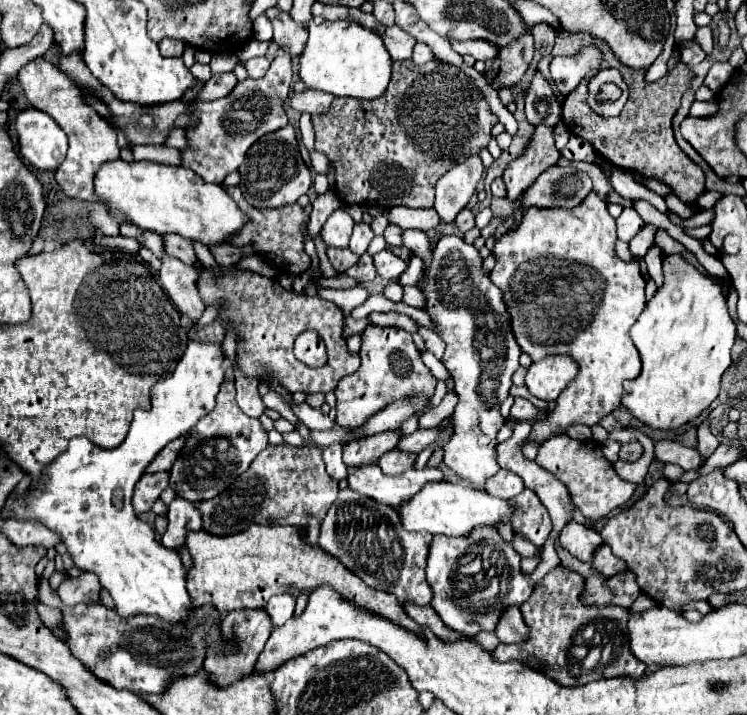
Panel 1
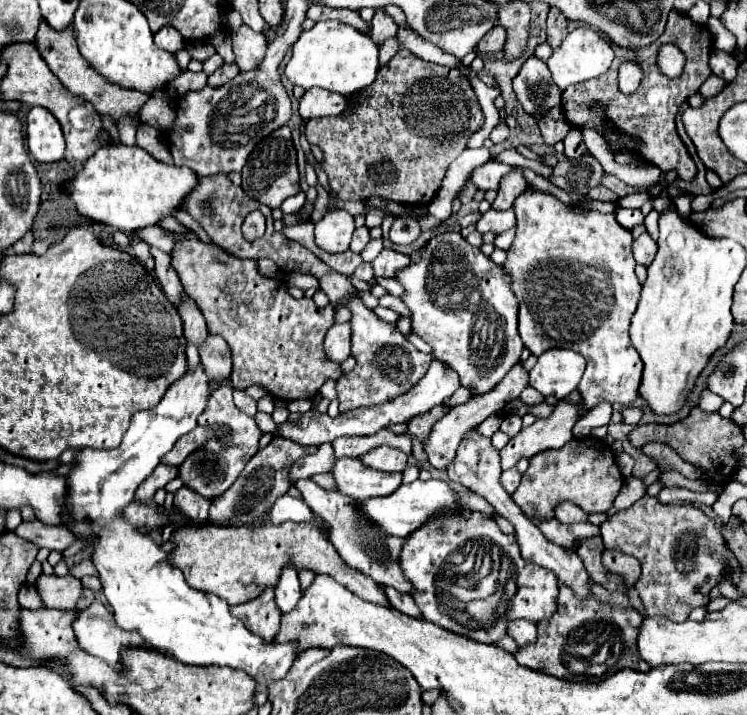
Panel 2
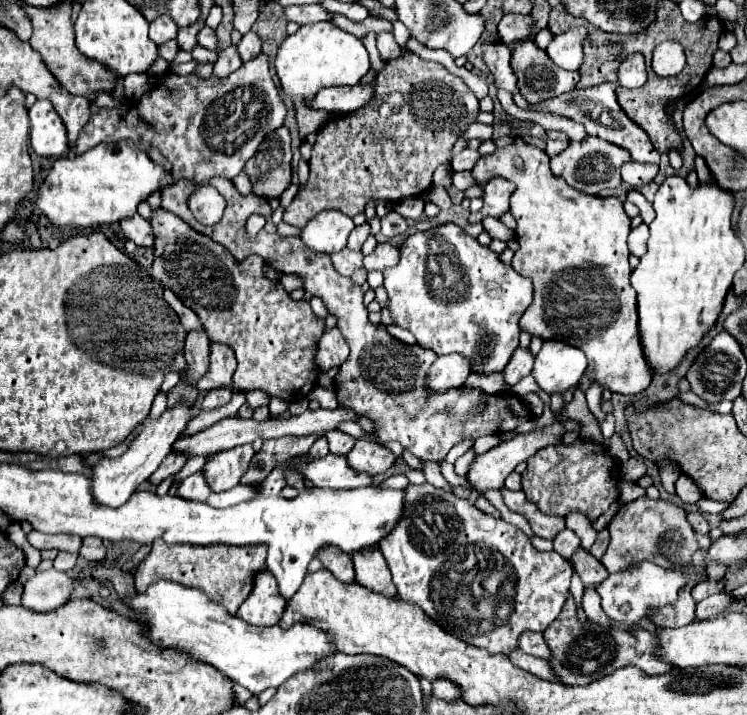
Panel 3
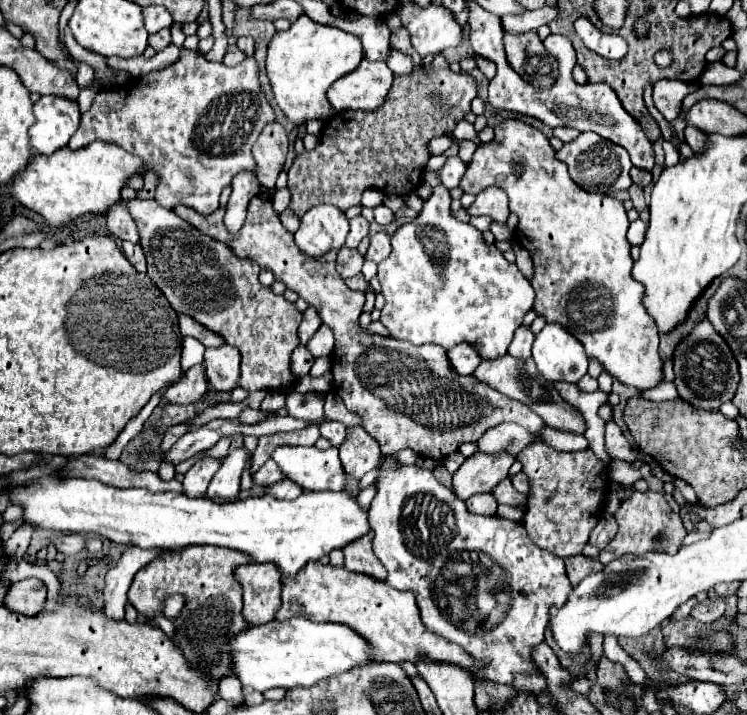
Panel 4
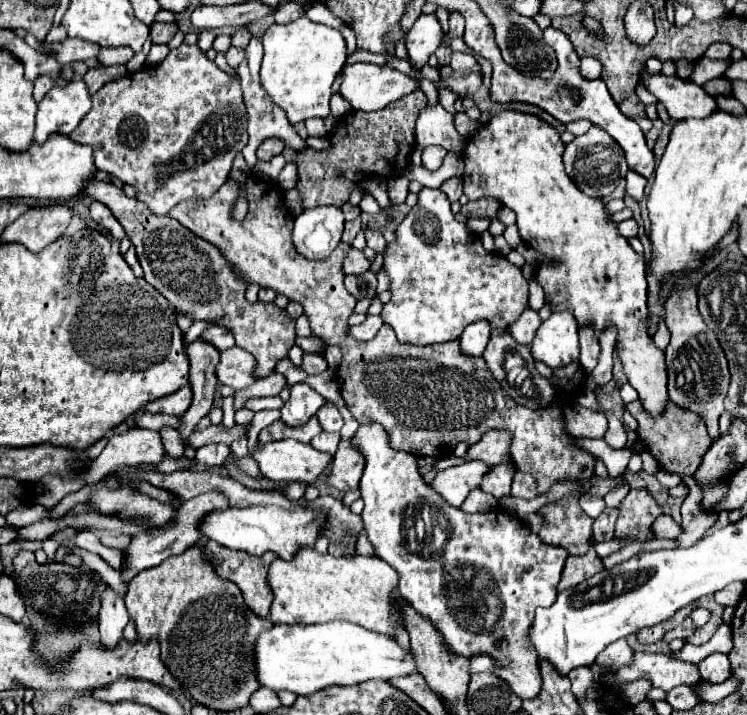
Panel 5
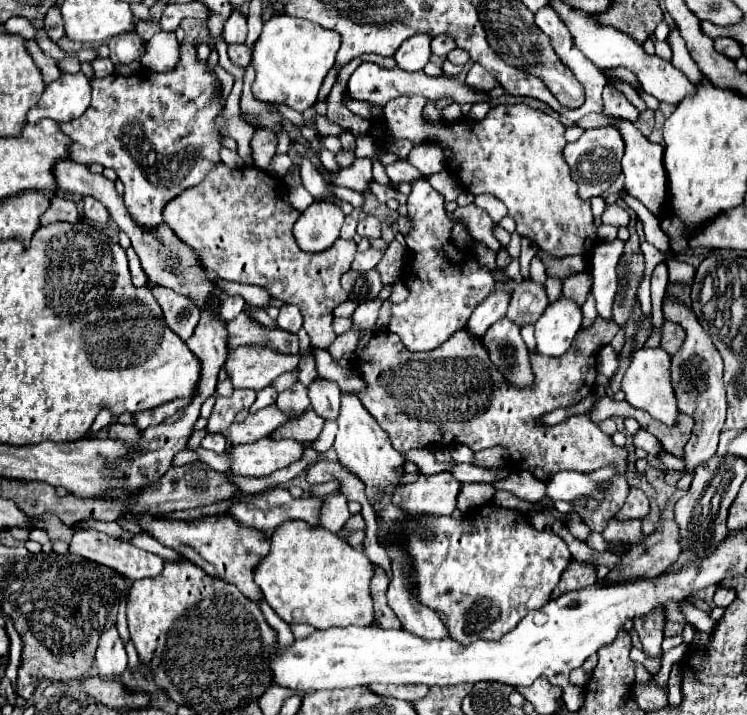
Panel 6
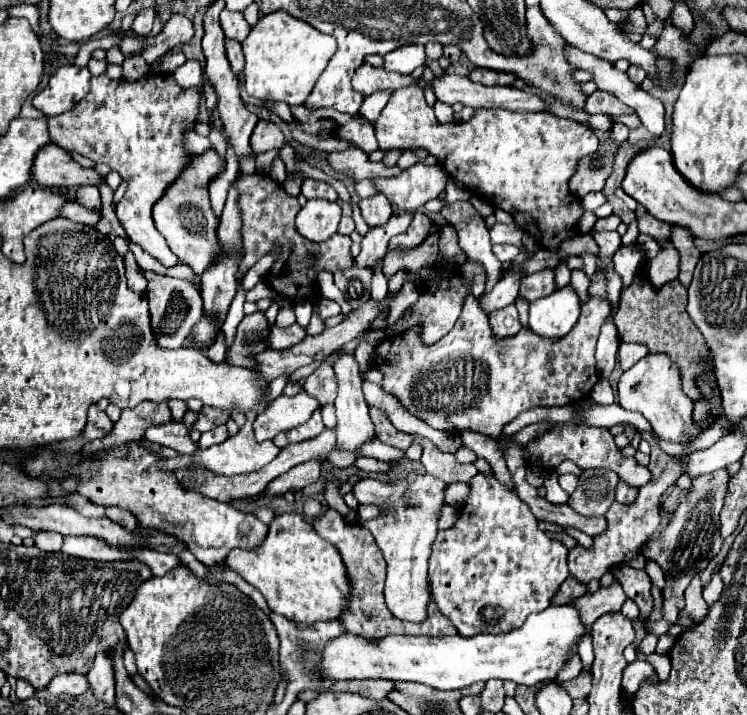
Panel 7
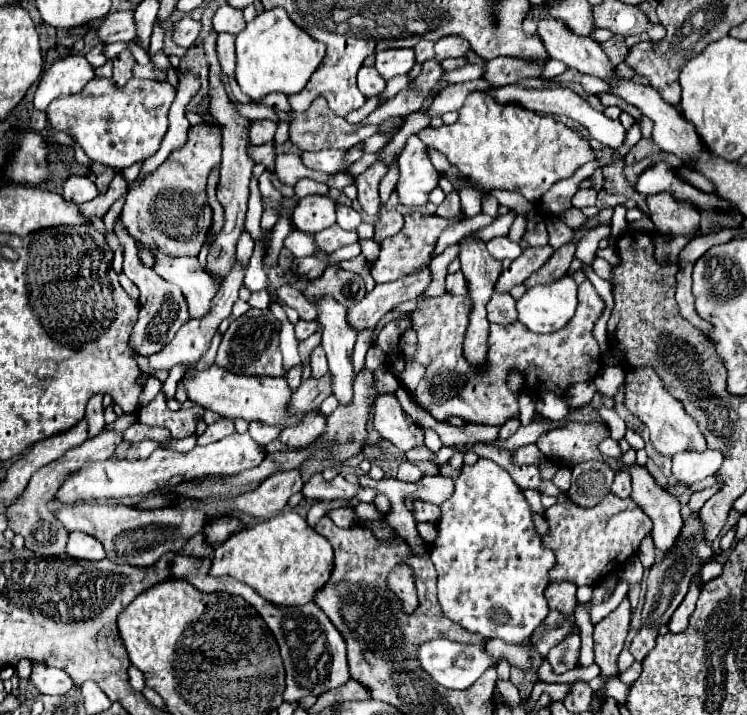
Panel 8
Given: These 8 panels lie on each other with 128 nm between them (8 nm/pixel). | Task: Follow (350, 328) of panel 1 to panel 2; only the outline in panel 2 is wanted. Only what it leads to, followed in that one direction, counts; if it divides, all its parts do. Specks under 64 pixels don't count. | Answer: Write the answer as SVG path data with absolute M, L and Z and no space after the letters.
M350 322L334 324L324 340L324 348L330 360L344 362L350 356Z

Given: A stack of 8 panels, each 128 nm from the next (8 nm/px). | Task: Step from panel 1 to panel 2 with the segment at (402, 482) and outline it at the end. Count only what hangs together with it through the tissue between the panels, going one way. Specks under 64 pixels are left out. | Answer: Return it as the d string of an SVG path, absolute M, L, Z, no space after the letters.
M340 458L334 464L332 476L338 482L338 492L348 494L352 498L382 498L386 494L392 494L402 484L402 472L378 472L374 468L368 468L358 458Z

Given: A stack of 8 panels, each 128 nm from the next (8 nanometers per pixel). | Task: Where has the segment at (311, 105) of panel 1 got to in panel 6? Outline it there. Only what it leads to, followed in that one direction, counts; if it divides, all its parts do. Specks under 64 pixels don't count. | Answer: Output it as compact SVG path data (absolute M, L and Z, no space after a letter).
M364 62L360 64L354 74L350 76L348 80L348 94L352 100L360 100L360 102L368 102L372 106L386 106L386 102L398 98L398 96L412 96L412 94L420 94L424 98L430 98L430 100L440 100L444 96L450 96L454 98L458 104L466 104L466 102L486 102L488 94L486 92L476 92L472 88L468 88L464 82L456 80L456 78L448 78L448 76L440 76L440 78L434 78L434 76L428 76L424 74L422 70L420 72L406 72L402 68L380 68L376 64L370 64L370 62Z

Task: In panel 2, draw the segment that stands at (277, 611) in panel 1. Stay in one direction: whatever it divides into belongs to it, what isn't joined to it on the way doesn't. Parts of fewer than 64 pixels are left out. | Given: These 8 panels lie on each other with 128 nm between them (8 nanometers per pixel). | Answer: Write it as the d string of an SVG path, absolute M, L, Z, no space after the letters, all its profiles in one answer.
M284 570L280 576L280 582L276 586L276 606L282 610L282 614L290 612L296 602L300 600L300 582L298 582L298 572L292 570Z

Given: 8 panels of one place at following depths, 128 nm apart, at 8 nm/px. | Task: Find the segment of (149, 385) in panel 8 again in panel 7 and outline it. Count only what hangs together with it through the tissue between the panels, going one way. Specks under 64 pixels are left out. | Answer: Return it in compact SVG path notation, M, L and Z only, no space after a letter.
M142 402L132 410L122 410L122 418L114 424L114 430L102 438L88 442L80 454L98 454L104 450L110 450L114 446L120 446L128 440L138 440L144 436L146 428L160 426L170 422L170 408L168 404L154 404L154 402Z

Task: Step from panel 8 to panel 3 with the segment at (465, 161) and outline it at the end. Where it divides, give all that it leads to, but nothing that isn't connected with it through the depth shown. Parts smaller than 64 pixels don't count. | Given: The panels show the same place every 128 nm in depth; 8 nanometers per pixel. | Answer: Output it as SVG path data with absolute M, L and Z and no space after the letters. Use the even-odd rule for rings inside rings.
M520 138L506 148L498 148L492 156L482 156L474 170L478 186L484 186L486 180L502 176L512 180L518 188L512 194L512 216L516 218L516 240L520 248L514 252L512 268L532 280L534 284L534 302L522 316L520 330L542 340L560 340L574 348L580 348L588 358L586 376L578 388L584 392L598 382L602 388L608 388L614 394L640 394L650 384L650 368L644 360L640 336L638 336L638 312L636 312L636 292L630 284L630 264L628 264L628 246L626 238L630 234L630 218L622 208L620 198L596 198L572 190L562 178L554 176L550 170L550 158L544 150L528 146ZM574 272L574 284L552 284L554 274Z

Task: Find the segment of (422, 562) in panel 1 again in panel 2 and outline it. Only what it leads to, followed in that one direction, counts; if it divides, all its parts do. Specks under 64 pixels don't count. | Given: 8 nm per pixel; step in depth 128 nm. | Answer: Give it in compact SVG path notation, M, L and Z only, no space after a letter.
M298 480L296 484L304 496L304 502L324 522L330 522L330 530L326 532L326 538L332 542L332 546L342 556L342 560L346 564L350 564L350 568L370 576L380 586L392 586L398 592L410 594L412 586L410 586L410 582L406 582L406 576L402 574L402 568L398 566L398 554L402 552L406 538L394 538L390 534L382 534L382 530L374 530L374 526L370 526L370 522L366 522L366 518L362 518L362 514L358 514L358 500L356 498L328 492L312 480Z

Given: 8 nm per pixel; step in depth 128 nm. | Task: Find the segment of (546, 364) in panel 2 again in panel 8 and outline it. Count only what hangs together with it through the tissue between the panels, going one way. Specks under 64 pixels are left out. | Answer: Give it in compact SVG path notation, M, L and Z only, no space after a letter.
M564 276L546 286L532 286L516 304L518 320L536 334L564 328L576 312L576 282Z

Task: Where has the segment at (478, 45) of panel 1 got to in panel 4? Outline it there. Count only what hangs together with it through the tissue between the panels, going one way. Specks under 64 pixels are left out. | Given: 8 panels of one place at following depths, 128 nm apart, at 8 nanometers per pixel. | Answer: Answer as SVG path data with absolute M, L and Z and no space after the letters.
M544 6L540 10L528 10L522 14L506 14L502 16L502 28L510 34L526 34L530 30L538 30L540 26L552 22L558 16L558 8Z

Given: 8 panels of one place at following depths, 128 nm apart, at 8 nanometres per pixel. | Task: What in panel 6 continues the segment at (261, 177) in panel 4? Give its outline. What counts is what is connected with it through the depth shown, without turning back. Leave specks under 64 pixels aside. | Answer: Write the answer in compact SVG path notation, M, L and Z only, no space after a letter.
M258 130L254 132L254 138L252 138L252 156L254 156L254 164L260 168L260 170L266 170L272 156L276 154L276 146L278 146L278 140L272 132L266 132L266 130Z

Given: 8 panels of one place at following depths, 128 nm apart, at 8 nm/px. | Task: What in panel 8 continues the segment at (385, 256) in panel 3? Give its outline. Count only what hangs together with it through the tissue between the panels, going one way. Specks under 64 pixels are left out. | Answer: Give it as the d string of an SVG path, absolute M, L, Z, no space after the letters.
M374 162L364 174L358 176L356 188L358 188L358 202L362 210L370 216L376 216L380 210L380 198L378 198L378 184L388 172L384 162Z

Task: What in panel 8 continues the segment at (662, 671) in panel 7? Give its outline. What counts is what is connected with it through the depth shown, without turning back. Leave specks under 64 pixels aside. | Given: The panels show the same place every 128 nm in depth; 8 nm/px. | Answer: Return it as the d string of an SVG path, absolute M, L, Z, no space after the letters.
M692 512L690 520L684 522L684 526L682 526L682 532L678 536L678 542L674 544L674 550L670 550L670 554L664 554L662 560L656 562L650 568L646 604L644 604L644 610L642 610L642 628L640 628L638 636L632 640L632 644L630 644L630 652L632 652L636 662L642 662L644 656L654 648L660 624L662 622L668 624L670 616L674 614L674 610L684 600L684 596L688 592L688 586L690 586L692 578L696 576L696 572L700 570L702 562L708 560L714 554L710 544L706 544L706 540L704 540L704 532L706 530L704 530L704 522L700 518L700 512Z

